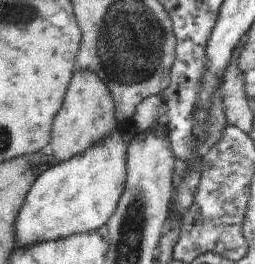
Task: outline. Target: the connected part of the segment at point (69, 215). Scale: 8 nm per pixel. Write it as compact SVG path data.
M115 130L108 138L95 143L83 154L66 161L52 160L48 166L40 169L16 220L17 246L54 241L72 234L103 231L105 222L116 212L119 196L124 194L125 162L128 162L128 154L125 154L125 150L128 150L127 142L131 142L131 136Z

